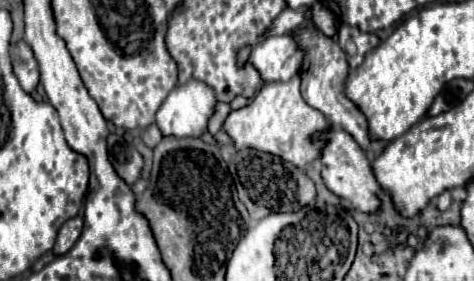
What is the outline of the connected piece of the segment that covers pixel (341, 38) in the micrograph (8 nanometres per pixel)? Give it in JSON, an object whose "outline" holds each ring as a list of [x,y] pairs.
{"outline":[[[342,24],[338,30],[338,44],[346,52],[350,68],[358,68],[364,62],[366,52],[370,52],[374,46],[378,46],[378,42],[380,42],[380,38],[376,34],[360,32],[358,28],[348,26],[348,24]]]}

